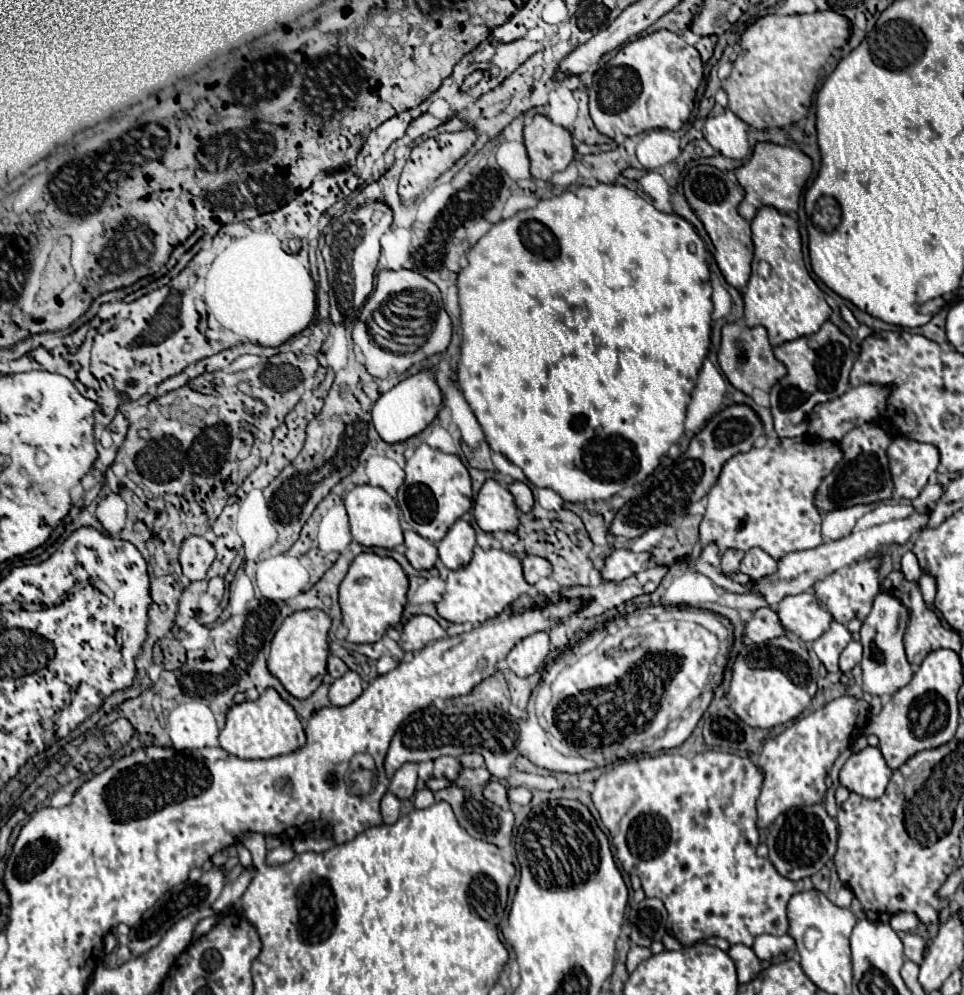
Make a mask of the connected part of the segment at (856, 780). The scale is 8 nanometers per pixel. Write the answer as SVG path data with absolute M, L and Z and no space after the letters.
M872 746L852 754L840 770L840 784L870 800L880 798L886 792L890 778L892 770L886 766L882 752Z

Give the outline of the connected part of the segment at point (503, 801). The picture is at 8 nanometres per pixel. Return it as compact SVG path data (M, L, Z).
M494 778L490 780L484 788L482 788L482 794L486 800L490 800L492 804L496 806L502 806L502 808L508 808L508 798L506 798L506 788Z

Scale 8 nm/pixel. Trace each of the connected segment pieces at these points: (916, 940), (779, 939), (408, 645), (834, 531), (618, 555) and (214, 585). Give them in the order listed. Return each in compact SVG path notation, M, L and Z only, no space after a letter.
M908 932L902 942L904 942L904 954L906 954L912 962L922 964L922 954L924 954L924 950L926 950L928 938L916 936L916 934L910 934L910 932Z
M762 934L754 940L754 946L752 950L756 952L756 956L760 960L770 960L770 958L776 958L784 952L788 952L790 948L794 948L794 940L784 934L784 936L774 936L774 934Z
M412 616L402 628L400 636L400 648L404 652L416 652L422 650L428 642L446 638L446 630L432 618L432 616Z
M858 504L852 508L834 508L832 512L826 512L822 520L822 534L832 540L846 536L854 528L856 520L870 510L872 506L866 506L866 504Z
M614 550L606 560L604 560L604 568L600 570L604 580L624 580L636 572L640 572L650 560L648 552L636 554L632 550Z
M214 577L208 583L207 592L221 600L224 594L225 584L224 579L221 577Z

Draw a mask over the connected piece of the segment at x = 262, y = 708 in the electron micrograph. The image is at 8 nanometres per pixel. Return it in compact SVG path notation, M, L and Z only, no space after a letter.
M268 688L258 700L246 700L234 704L226 712L226 726L220 732L220 748L238 758L274 758L280 754L290 754L302 748L306 742L304 728L294 712L294 708L284 702L276 690Z

